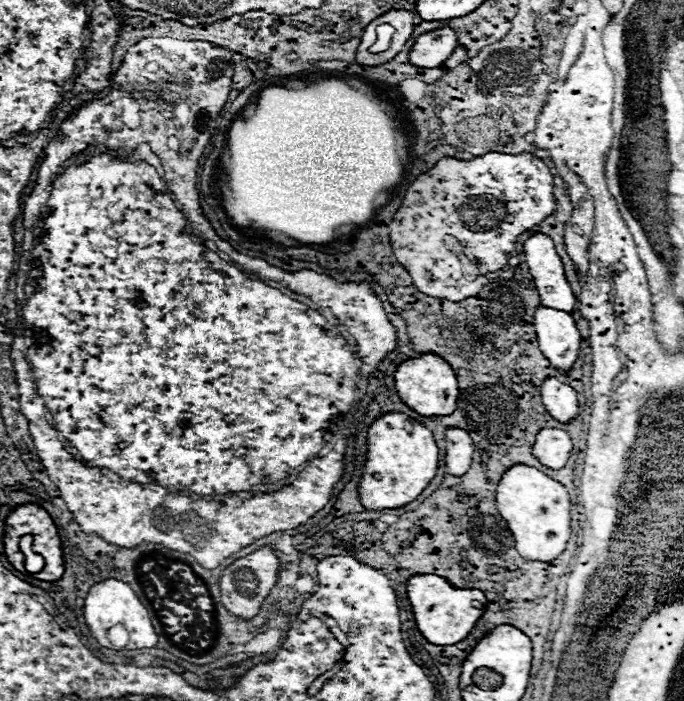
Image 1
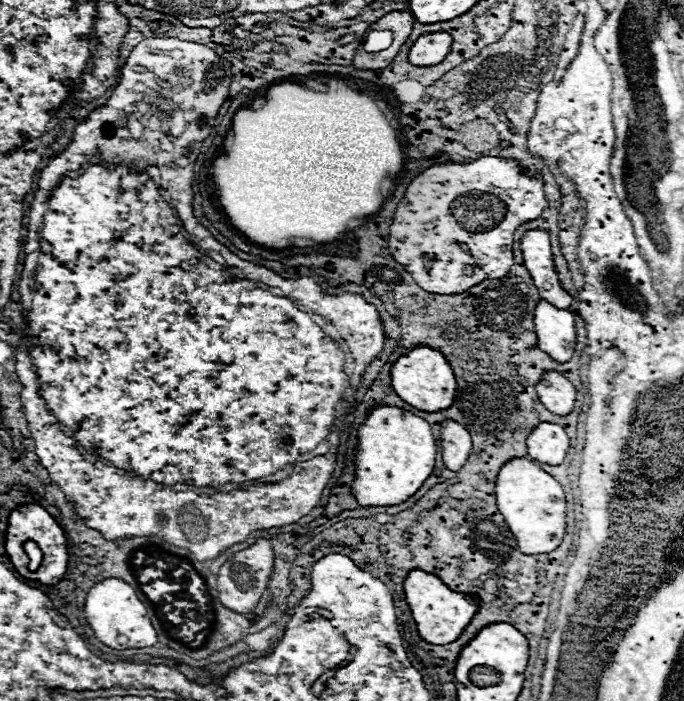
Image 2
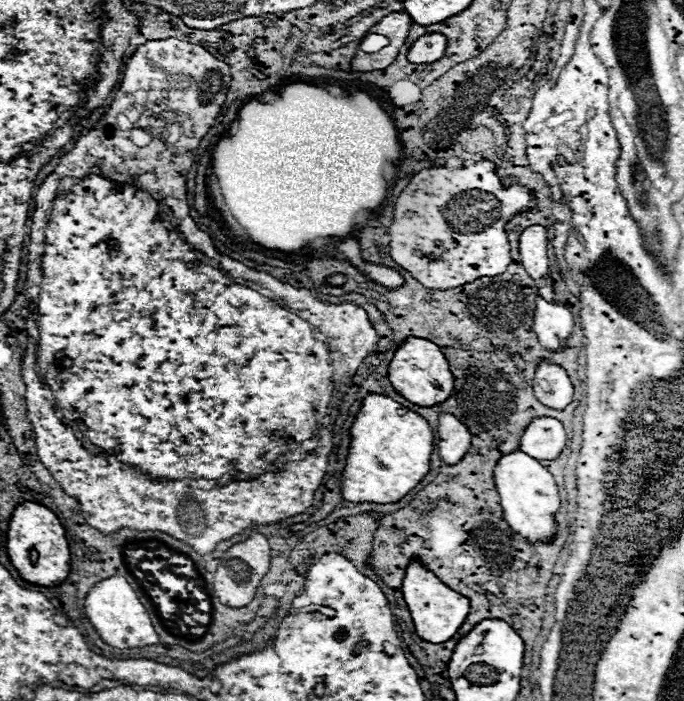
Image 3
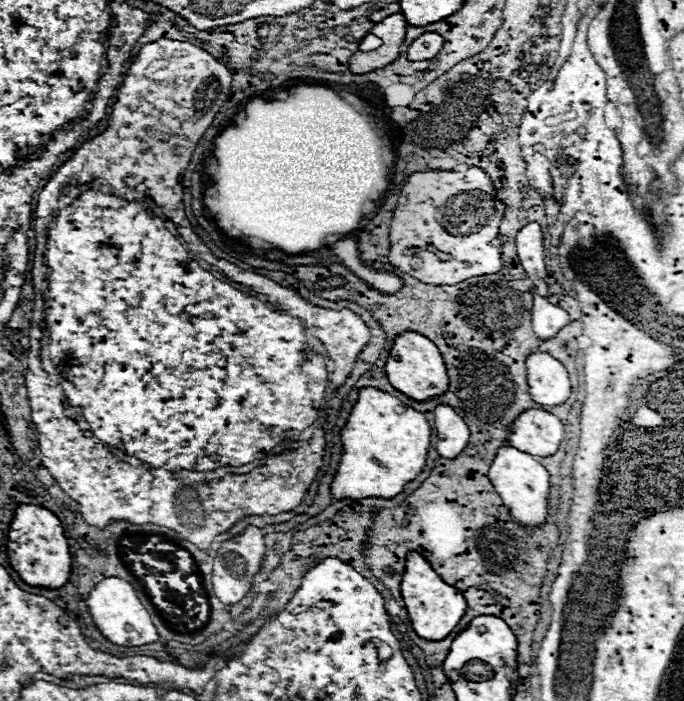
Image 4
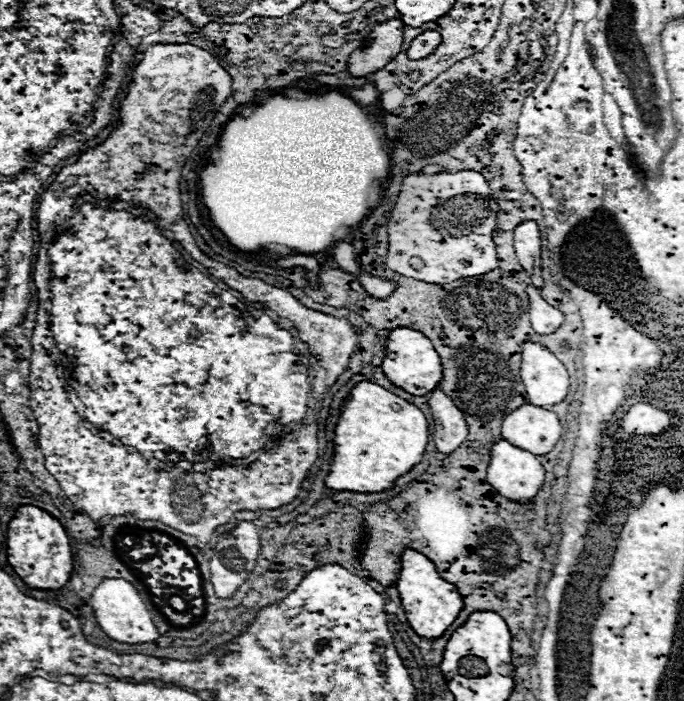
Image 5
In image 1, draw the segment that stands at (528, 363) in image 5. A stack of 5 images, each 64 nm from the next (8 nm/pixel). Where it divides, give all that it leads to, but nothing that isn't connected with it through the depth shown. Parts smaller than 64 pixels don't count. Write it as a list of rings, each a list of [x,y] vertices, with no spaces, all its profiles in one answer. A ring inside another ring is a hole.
[[[556,376],[546,378],[540,384],[540,396],[542,396],[542,402],[552,418],[556,418],[560,422],[570,422],[572,418],[578,416],[576,390],[570,384],[558,380]]]

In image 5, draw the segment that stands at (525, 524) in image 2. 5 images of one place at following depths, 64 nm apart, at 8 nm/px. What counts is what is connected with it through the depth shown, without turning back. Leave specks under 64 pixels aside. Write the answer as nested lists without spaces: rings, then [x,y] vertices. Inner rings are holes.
[[[498,440],[490,450],[488,482],[508,498],[530,500],[542,488],[544,468],[534,454]]]

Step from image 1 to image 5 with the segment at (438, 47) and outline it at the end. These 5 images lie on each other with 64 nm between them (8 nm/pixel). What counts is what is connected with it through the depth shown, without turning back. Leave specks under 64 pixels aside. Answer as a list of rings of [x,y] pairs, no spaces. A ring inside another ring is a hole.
[[[428,30],[428,32],[424,32],[424,34],[420,34],[420,36],[416,36],[412,40],[412,44],[406,50],[406,54],[408,54],[410,60],[426,58],[426,56],[430,56],[438,48],[440,42],[442,42],[442,36],[436,30]]]

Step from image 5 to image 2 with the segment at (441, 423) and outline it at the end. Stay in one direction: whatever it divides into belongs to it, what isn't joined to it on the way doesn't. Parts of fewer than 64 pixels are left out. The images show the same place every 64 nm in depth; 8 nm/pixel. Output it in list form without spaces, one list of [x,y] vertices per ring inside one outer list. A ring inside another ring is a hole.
[[[444,420],[440,448],[442,448],[444,466],[448,470],[460,470],[472,450],[472,440],[468,430],[454,420]]]

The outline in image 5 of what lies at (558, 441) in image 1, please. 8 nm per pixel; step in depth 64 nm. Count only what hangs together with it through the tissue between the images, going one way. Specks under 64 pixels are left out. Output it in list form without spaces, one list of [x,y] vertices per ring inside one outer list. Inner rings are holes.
[[[524,404],[504,418],[502,438],[536,456],[548,454],[562,434],[560,420],[554,412],[534,404]]]

